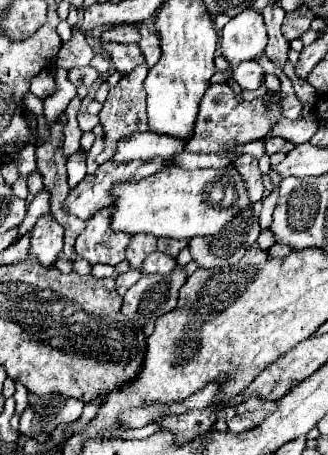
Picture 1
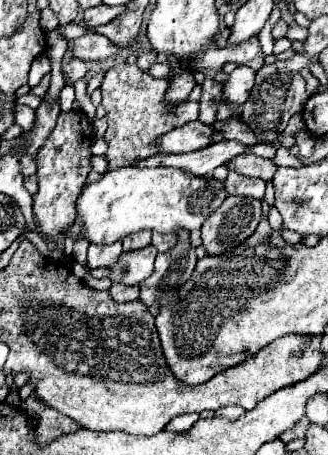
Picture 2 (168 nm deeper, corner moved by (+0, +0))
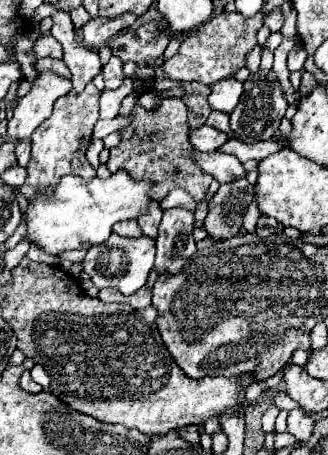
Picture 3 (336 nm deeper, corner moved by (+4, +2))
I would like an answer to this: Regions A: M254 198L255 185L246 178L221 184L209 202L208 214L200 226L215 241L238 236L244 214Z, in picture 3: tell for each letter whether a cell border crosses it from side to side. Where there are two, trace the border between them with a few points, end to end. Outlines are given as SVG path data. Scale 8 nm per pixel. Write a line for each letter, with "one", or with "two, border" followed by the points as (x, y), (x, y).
A: one

